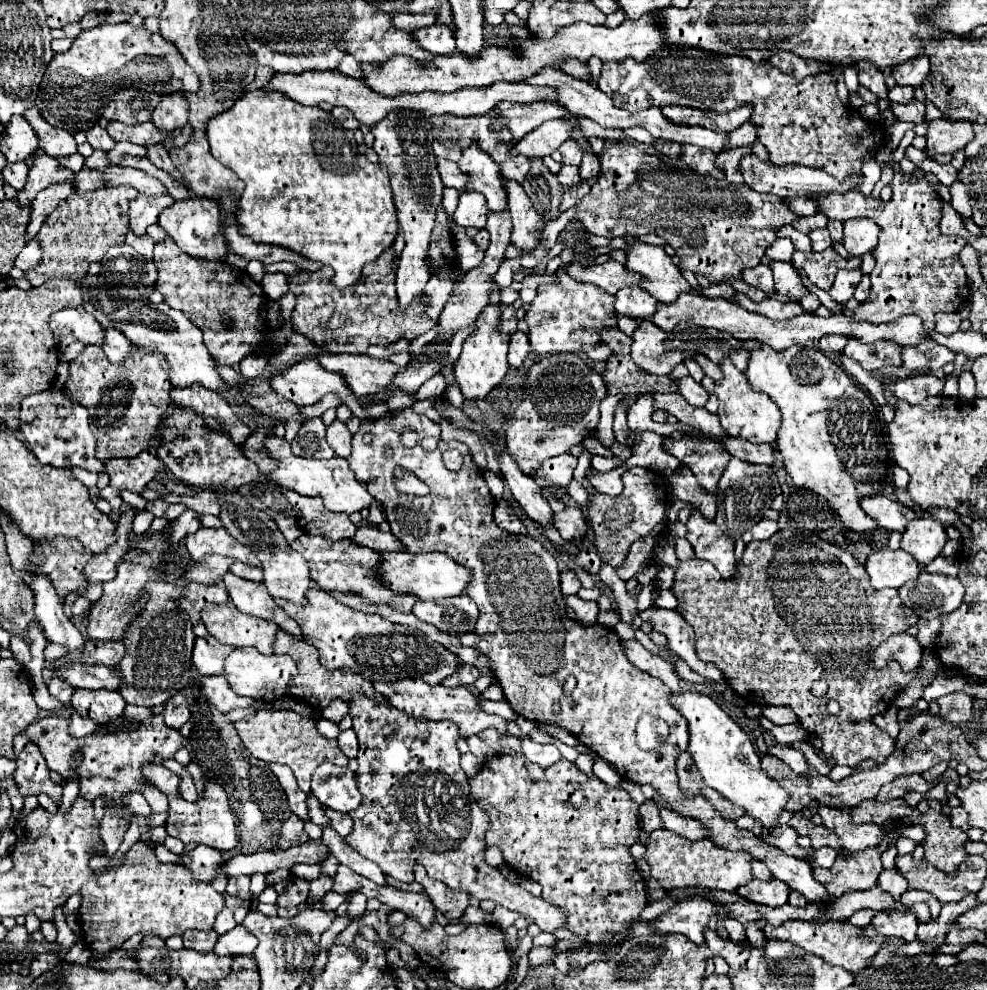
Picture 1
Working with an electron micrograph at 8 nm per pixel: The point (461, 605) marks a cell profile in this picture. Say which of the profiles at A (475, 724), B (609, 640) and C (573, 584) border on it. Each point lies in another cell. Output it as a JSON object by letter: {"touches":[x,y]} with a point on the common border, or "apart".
{"A":"apart","B":{"touches":[477,607]},"C":"apart"}

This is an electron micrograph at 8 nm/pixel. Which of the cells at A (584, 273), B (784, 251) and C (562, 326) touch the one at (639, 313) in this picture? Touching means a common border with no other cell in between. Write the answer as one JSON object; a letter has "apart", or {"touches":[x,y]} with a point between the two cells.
{"A":{"touches":[625,285]},"B":"apart","C":{"touches":[613,305]}}

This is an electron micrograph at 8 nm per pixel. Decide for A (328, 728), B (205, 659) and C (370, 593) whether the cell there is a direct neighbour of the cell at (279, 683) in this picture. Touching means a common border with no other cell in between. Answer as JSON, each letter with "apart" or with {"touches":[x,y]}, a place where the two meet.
{"A":"apart","B":{"touches":[224,661]},"C":"apart"}

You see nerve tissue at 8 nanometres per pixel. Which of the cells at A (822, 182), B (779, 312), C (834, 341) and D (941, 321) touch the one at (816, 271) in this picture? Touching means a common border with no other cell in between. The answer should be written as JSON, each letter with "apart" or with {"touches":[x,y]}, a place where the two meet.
{"A":"apart","B":"apart","C":"apart","D":"apart"}

